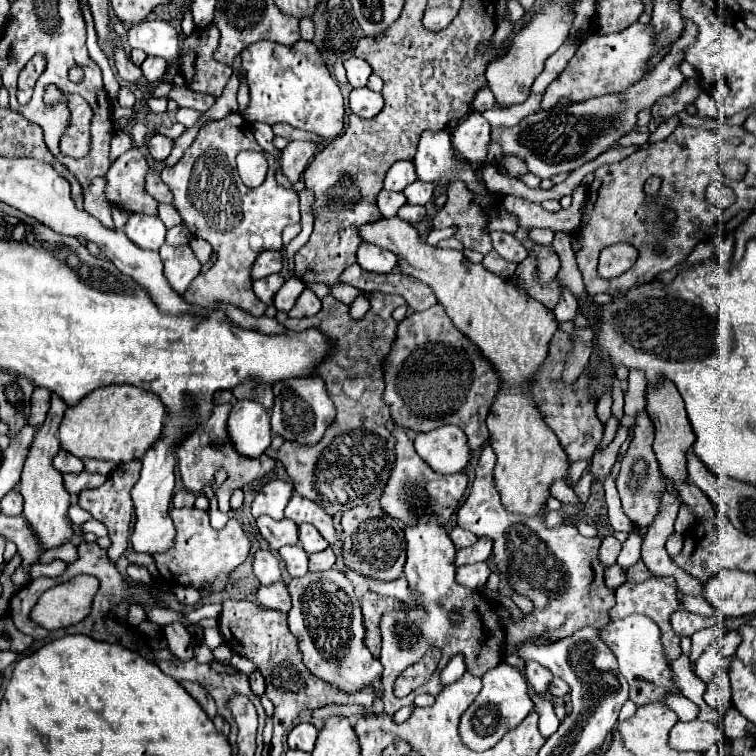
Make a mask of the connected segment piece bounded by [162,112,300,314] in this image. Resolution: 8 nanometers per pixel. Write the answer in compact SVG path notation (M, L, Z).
M234 112L222 120L204 124L178 164L162 170L162 180L168 184L172 204L180 212L182 224L188 228L188 232L206 240L216 252L214 266L196 276L182 298L205 308L221 301L246 308L250 314L264 314L266 304L258 302L250 290L250 268L262 250L282 248L280 234L284 226L300 222L298 196L294 190L278 186L274 178L276 164L270 154L264 154L270 162L264 184L258 188L244 186L236 170L236 156L242 150L256 150L264 154L254 140L250 124L238 112Z

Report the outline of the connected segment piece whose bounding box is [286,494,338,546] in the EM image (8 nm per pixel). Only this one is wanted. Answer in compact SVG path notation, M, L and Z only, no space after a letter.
M292 494L288 506L286 506L286 518L290 518L292 522L296 524L312 524L316 526L316 530L330 542L330 546L338 540L338 534L332 526L332 518L314 502L298 496L298 494Z

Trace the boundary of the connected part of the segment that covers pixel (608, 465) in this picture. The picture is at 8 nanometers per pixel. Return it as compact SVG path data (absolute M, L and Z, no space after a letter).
M620 426L618 432L616 432L616 436L614 436L614 440L612 440L604 450L598 450L598 452L594 454L590 472L592 472L596 478L604 478L604 476L612 470L612 466L614 466L614 462L616 462L616 454L618 454L618 450L620 450L620 446L622 446L622 442L624 442L626 438L628 438L628 430L626 430L626 426Z

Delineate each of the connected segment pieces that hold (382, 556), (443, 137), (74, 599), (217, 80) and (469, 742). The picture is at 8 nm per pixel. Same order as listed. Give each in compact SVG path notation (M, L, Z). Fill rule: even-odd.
M380 506L350 508L344 512L340 526L342 526L342 556L350 570L354 570L360 576L384 580L384 582L398 580L402 576L402 568L406 560L404 532L392 516L384 514Z
M426 130L420 136L418 152L414 156L416 176L438 186L446 186L454 180L464 181L477 194L489 195L487 188L476 179L468 162L456 158L450 146L450 134L446 130Z
M88 574L74 576L68 582L46 590L32 608L30 618L46 630L78 624L90 614L90 606L98 588L98 578Z
M212 24L204 30L194 30L190 36L184 38L178 72L184 76L186 86L194 92L214 94L220 96L224 84L228 82L228 74L232 74L230 66L220 62L212 62L212 52L218 46L220 32Z
M500 662L496 668L488 670L482 676L482 690L470 708L462 714L460 720L460 738L462 742L476 752L492 748L508 730L516 728L534 708L534 702L528 694L528 682L522 672L506 662Z

